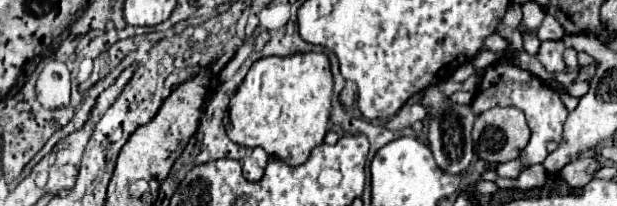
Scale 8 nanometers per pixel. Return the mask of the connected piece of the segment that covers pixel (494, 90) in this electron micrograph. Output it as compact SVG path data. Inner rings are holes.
M508 60L494 62L484 70L484 74L480 78L480 86L478 86L478 100L474 98L474 112L480 114L480 112L484 112L492 106L500 106L500 104L512 104L512 106L520 108L526 114L528 126L534 134L534 148L524 148L516 160L500 164L496 168L500 176L516 178L524 168L528 168L532 164L542 164L546 160L548 142L556 142L556 144L562 142L562 130L564 130L564 122L568 118L568 110L564 108L560 94L556 90L552 90L548 84L544 84L538 76L532 76L530 72L526 72L522 68L516 68Z

